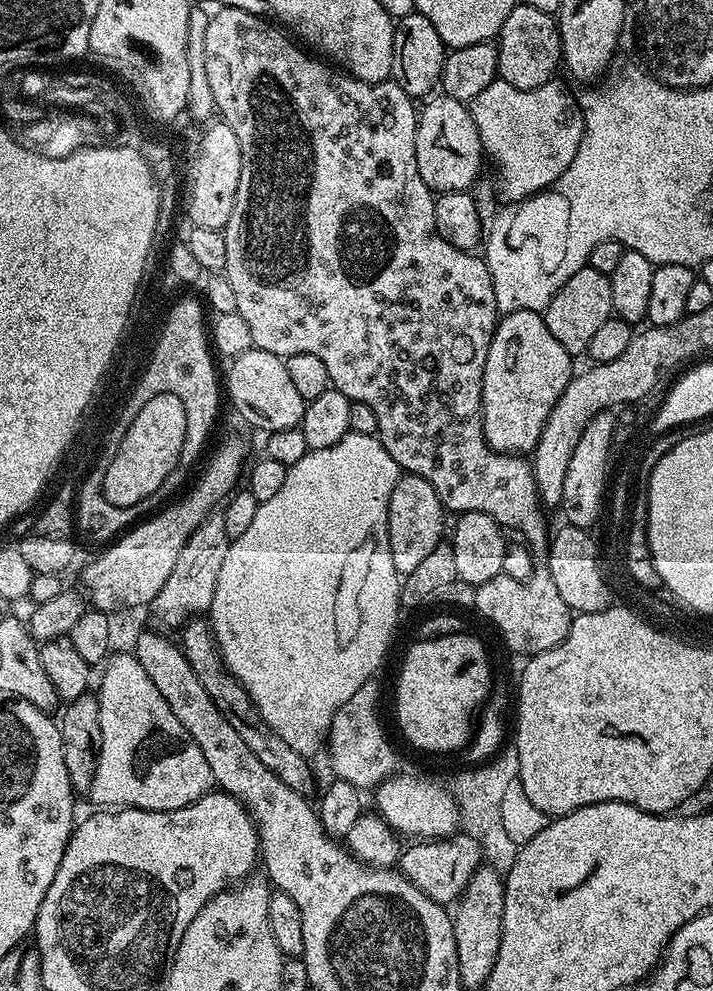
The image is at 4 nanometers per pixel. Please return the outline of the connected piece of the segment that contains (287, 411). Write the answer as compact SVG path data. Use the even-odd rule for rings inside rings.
M258 347L245 350L240 356L231 357L226 380L226 396L232 399L236 412L248 424L261 428L264 434L278 430L299 428L304 416L306 401L294 386L281 357Z

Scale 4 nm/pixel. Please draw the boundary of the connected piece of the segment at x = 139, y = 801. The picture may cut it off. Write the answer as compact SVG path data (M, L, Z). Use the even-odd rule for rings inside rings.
M131 651L118 652L102 668L104 677L98 691L102 750L90 799L108 810L141 808L147 812L173 812L196 804L214 788L206 754L186 734L186 726L178 722L135 655Z

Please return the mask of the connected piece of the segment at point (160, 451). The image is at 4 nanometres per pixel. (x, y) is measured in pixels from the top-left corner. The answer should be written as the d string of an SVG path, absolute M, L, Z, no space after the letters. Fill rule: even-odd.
M158 394L134 414L126 436L122 438L118 452L110 462L104 475L104 496L115 508L129 508L150 498L166 482L166 478L177 471L182 454L182 442L186 442L186 406L174 394Z

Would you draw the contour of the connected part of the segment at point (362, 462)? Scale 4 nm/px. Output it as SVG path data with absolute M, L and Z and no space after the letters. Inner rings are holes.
M349 431L334 446L314 448L302 458L302 462L291 465L286 474L286 486L270 498L270 502L258 506L254 522L246 529L242 538L231 541L226 550L226 562L222 562L222 574L218 574L218 586L210 609L212 632L216 635L216 645L220 647L220 657L224 660L234 679L250 694L256 709L262 714L264 723L286 738L289 746L305 754L313 754L325 747L328 731L332 728L334 714L358 694L358 690L368 680L373 679L376 671L388 656L388 647L396 636L396 623L402 613L402 573L394 566L394 554L390 554L388 537L388 499L394 494L394 486L400 481L402 470L394 458L382 446L379 435L358 434Z

